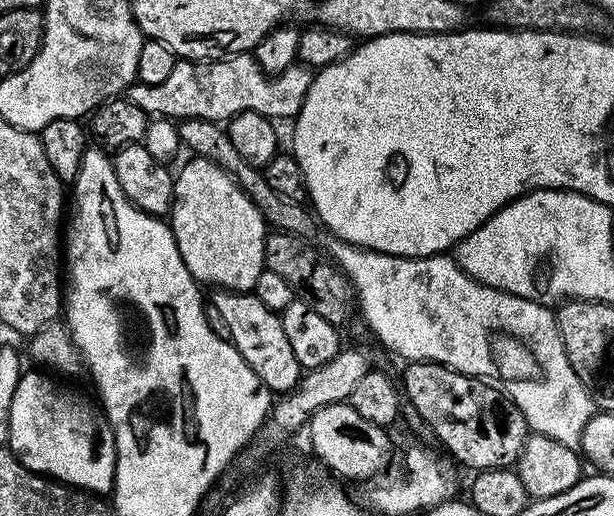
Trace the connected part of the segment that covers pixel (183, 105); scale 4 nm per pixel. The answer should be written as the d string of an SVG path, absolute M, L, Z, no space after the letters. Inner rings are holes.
M253 53L208 61L178 58L175 69L171 69L171 74L159 81L159 85L134 82L127 97L150 117L164 117L174 121L206 119L224 124L239 113L248 111L266 115L274 121L293 121L303 109L303 101L307 97L307 89L311 89L314 74L314 68L298 61L283 69L283 73L268 75L257 64L257 56Z

